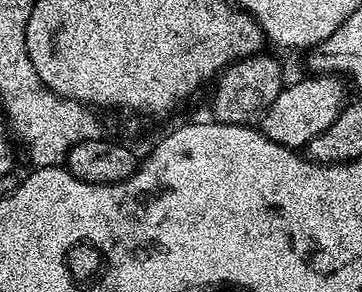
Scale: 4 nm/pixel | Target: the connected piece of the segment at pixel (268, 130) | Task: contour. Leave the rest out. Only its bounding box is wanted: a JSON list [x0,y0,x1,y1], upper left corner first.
[262,75,346,150]

